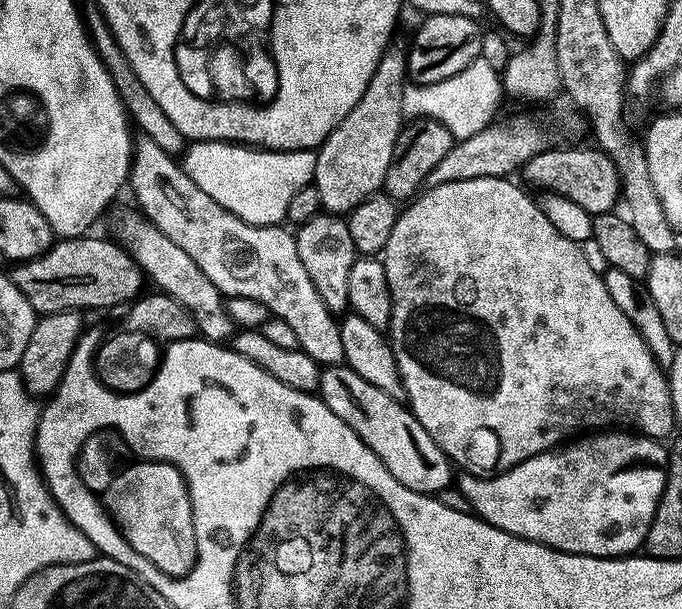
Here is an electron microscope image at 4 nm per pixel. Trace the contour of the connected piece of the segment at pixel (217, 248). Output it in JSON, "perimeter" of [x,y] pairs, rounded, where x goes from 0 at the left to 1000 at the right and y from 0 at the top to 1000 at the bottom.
{"perimeter":[[[211,227],[207,232],[207,236],[204,232],[198,238],[186,300],[191,309],[194,302],[194,315],[199,320],[198,340],[211,360],[220,363],[239,388],[249,391],[255,404],[273,411],[273,417],[290,433],[290,443],[296,443],[296,450],[302,450],[302,456],[308,456],[308,463],[320,470],[320,476],[327,479],[330,488],[353,486],[381,496],[403,524],[425,535],[433,563],[444,578],[455,581],[455,588],[460,588],[465,598],[503,599],[501,548],[494,521],[475,501],[466,476],[460,476],[460,466],[449,450],[449,437],[443,437],[443,424],[437,424],[433,386],[416,371],[362,368],[355,358],[337,351],[326,338],[320,338],[320,332],[308,325],[308,319],[290,312],[290,305],[284,305],[284,299],[270,284],[268,274],[251,255],[236,246],[223,228]]]}

